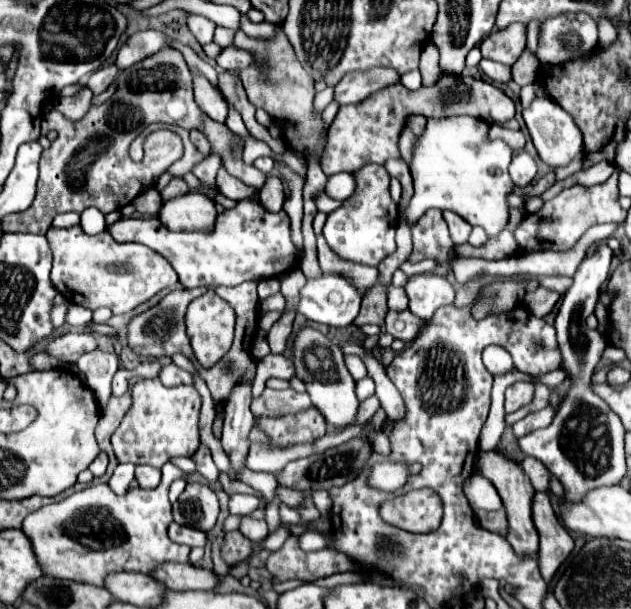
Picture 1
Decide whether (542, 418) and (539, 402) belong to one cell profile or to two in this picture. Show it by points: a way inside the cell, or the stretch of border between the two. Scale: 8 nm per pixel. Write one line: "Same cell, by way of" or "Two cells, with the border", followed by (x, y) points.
Two cells, with the border (512, 427), (516, 422), (528, 416), (528, 414), (549, 407)

